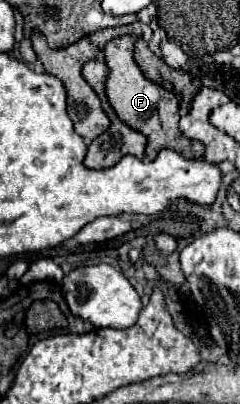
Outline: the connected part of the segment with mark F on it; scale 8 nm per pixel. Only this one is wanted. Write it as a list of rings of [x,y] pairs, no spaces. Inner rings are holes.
[[[119,36],[119,38],[109,40],[107,46],[103,48],[103,58],[105,58],[105,64],[109,66],[105,92],[107,92],[111,108],[127,126],[145,134],[145,138],[147,138],[145,156],[149,160],[153,160],[159,154],[159,150],[163,150],[163,148],[173,148],[175,152],[179,152],[185,158],[197,158],[197,142],[185,138],[179,130],[177,96],[143,76],[143,72],[139,70],[139,66],[133,60],[133,44],[135,44],[135,36]]]

